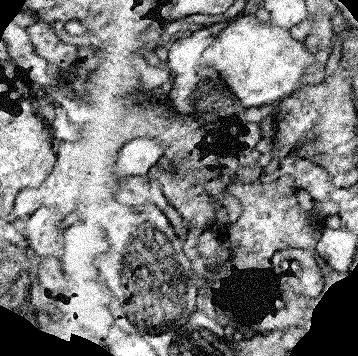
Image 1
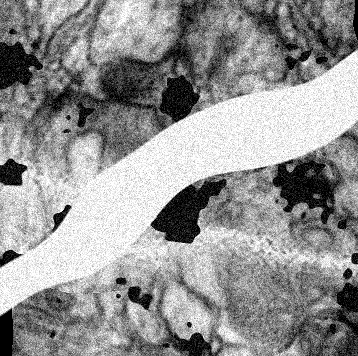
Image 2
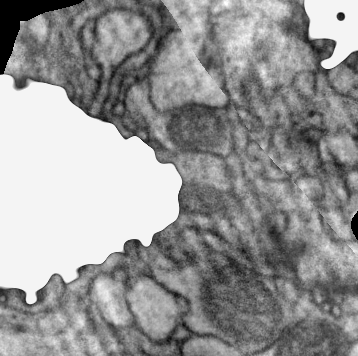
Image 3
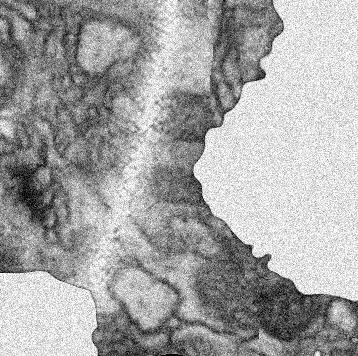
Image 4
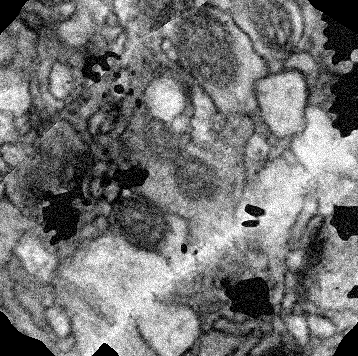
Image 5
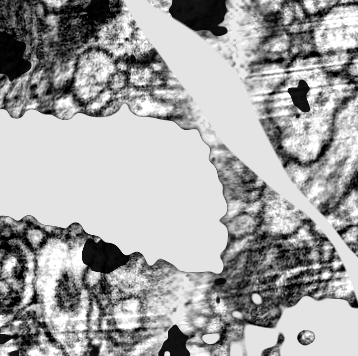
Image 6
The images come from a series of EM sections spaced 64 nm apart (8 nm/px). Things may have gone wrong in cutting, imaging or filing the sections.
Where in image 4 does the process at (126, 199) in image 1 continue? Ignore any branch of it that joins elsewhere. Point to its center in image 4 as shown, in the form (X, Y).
(196, 234)

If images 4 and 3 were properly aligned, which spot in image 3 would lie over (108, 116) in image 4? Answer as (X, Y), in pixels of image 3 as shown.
(122, 109)

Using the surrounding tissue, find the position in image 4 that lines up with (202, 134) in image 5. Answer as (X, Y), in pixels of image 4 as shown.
(193, 224)

